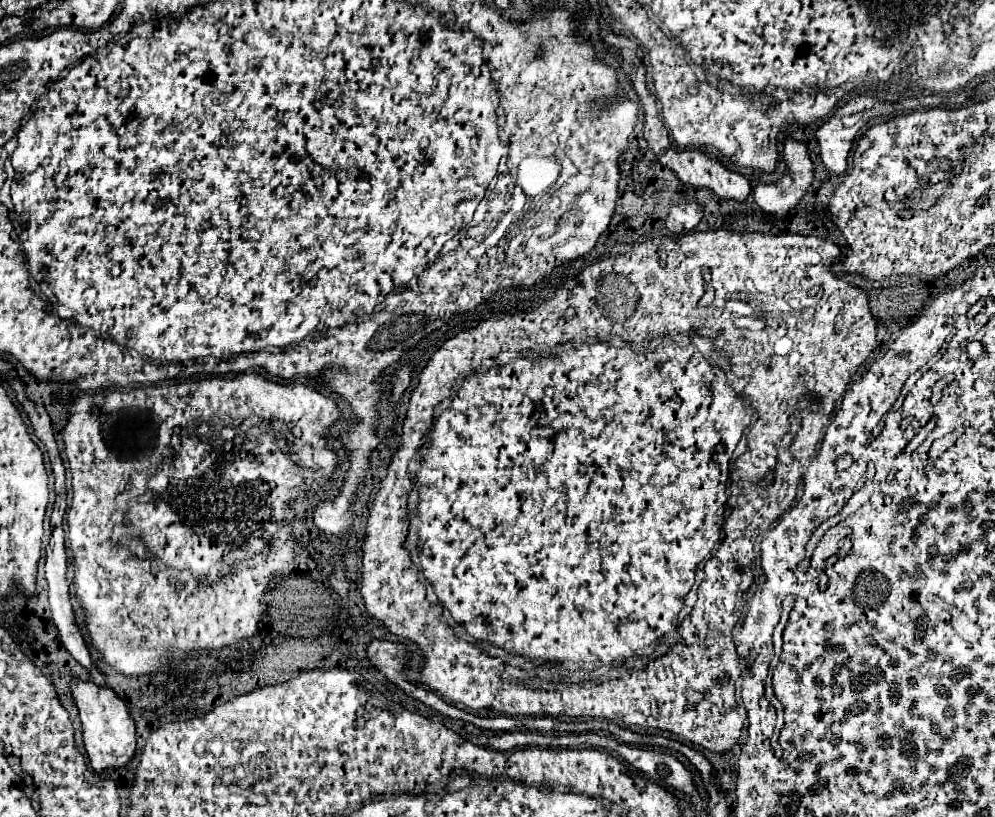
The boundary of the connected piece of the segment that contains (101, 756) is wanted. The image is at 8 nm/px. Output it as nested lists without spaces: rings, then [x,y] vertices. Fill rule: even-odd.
[[[72,679],[72,695],[80,709],[80,719],[84,727],[84,743],[86,753],[90,757],[90,765],[96,773],[108,773],[110,769],[126,767],[136,751],[136,727],[126,709],[126,705],[114,695],[108,687],[98,687],[92,681]]]

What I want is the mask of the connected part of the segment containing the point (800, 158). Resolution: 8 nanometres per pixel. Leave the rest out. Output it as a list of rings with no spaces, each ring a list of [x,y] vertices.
[[[788,137],[782,149],[782,161],[786,161],[788,171],[778,183],[760,183],[754,187],[754,201],[766,213],[776,217],[786,215],[806,193],[814,179],[814,165],[802,143]]]

